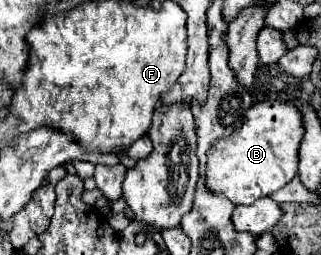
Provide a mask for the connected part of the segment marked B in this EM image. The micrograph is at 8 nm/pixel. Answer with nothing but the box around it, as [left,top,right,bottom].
[206,101,302,205]

